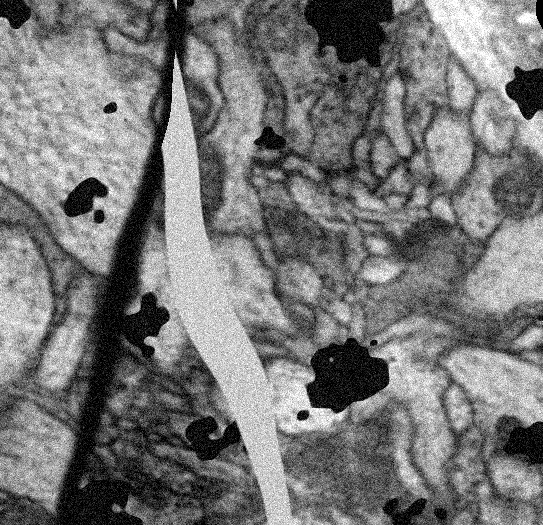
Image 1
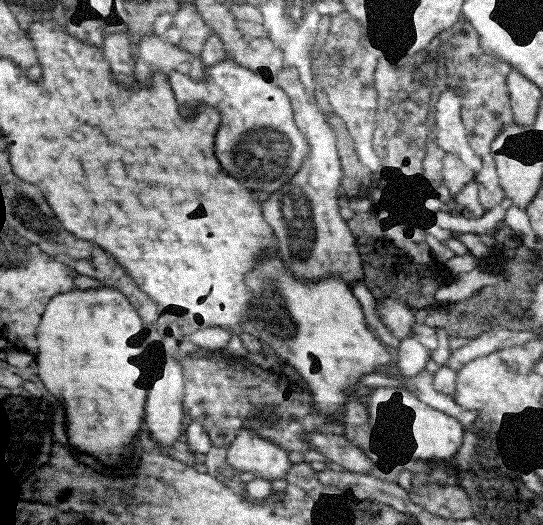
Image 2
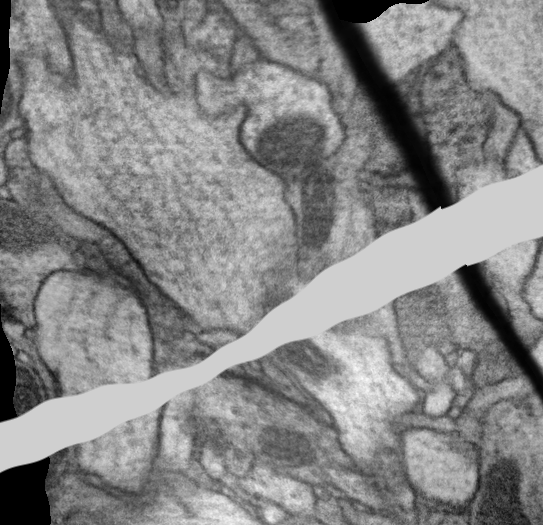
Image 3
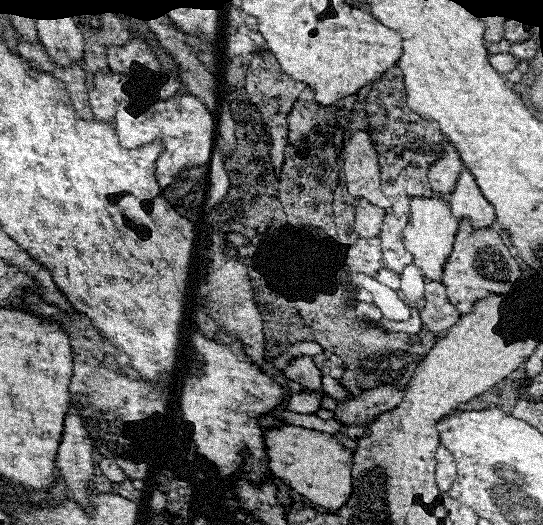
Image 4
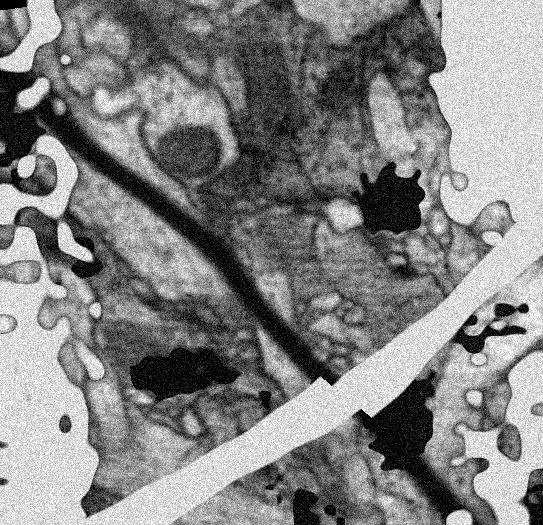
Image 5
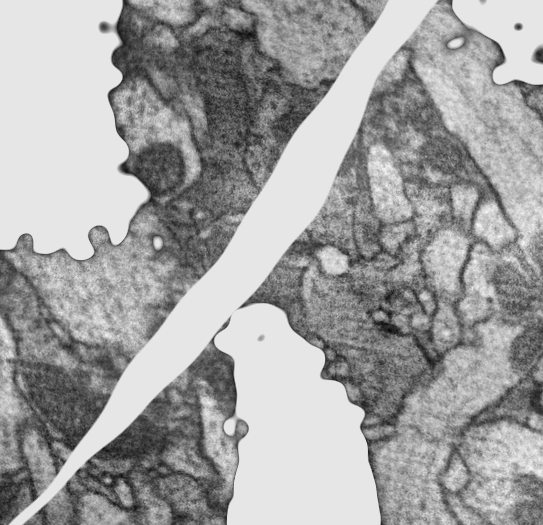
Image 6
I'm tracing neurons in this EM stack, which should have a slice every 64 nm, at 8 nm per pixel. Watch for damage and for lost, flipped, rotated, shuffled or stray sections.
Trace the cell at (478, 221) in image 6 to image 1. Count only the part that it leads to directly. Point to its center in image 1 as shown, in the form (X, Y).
(494, 136)

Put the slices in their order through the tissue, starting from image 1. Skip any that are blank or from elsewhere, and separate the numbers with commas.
1, 2, 3, 4, 5, 6

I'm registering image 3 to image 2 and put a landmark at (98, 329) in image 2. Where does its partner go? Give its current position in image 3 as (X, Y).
(98, 308)

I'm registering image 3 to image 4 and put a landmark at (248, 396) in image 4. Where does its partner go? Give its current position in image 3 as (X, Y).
(389, 402)

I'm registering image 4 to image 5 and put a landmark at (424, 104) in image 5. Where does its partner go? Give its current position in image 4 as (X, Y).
(401, 164)

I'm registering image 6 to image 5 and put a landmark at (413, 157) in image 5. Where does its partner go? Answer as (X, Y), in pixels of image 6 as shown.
(406, 223)

